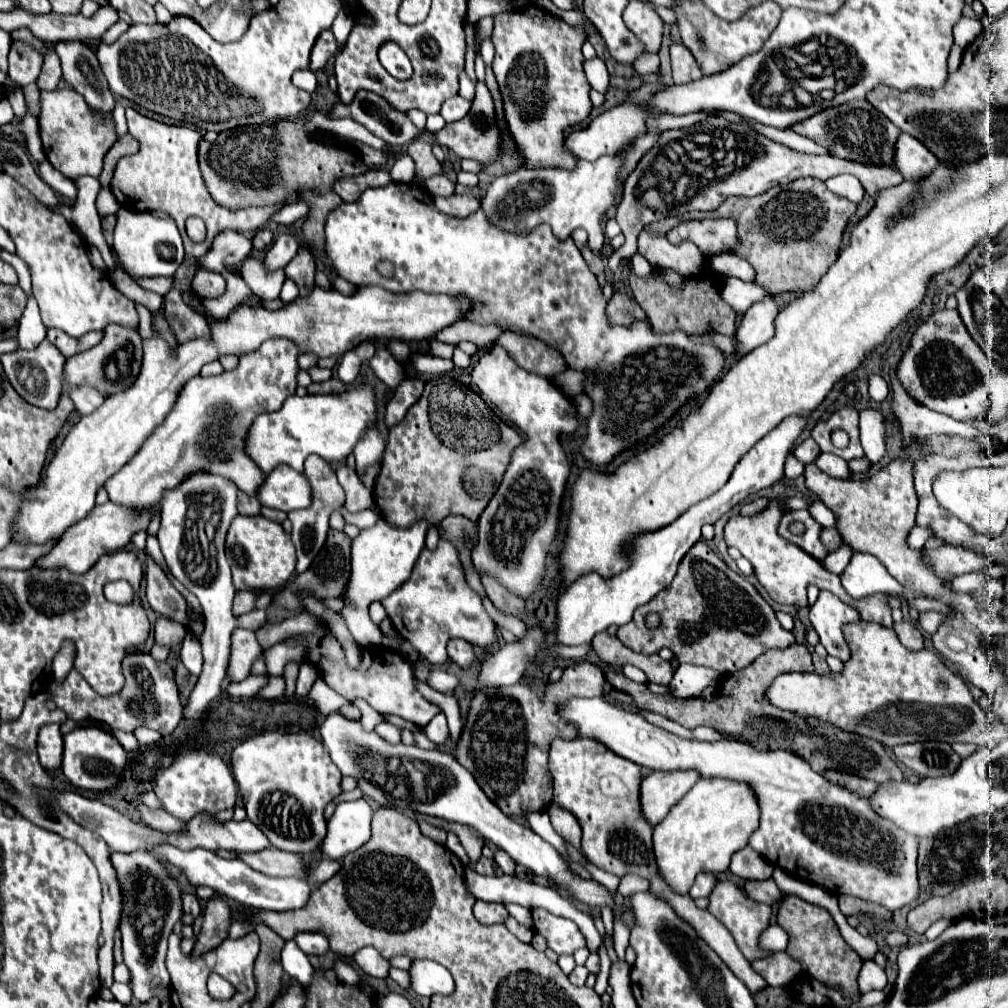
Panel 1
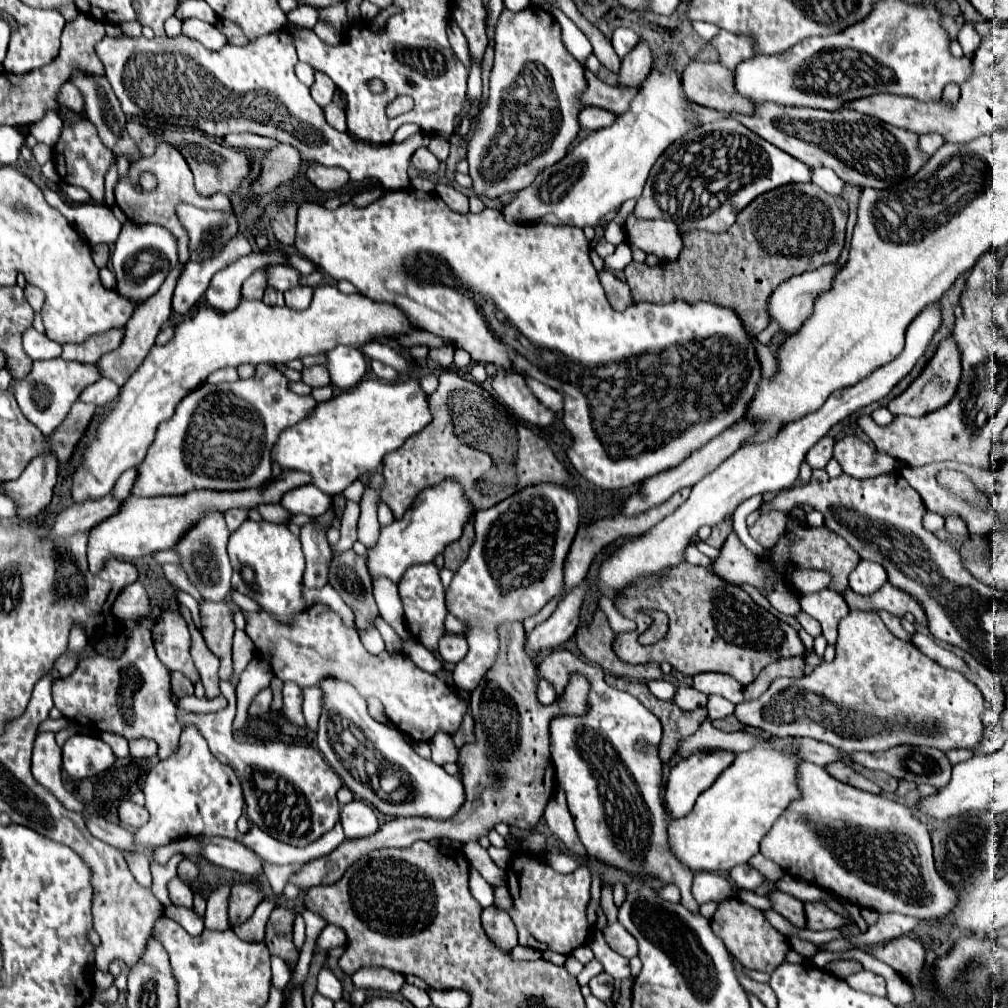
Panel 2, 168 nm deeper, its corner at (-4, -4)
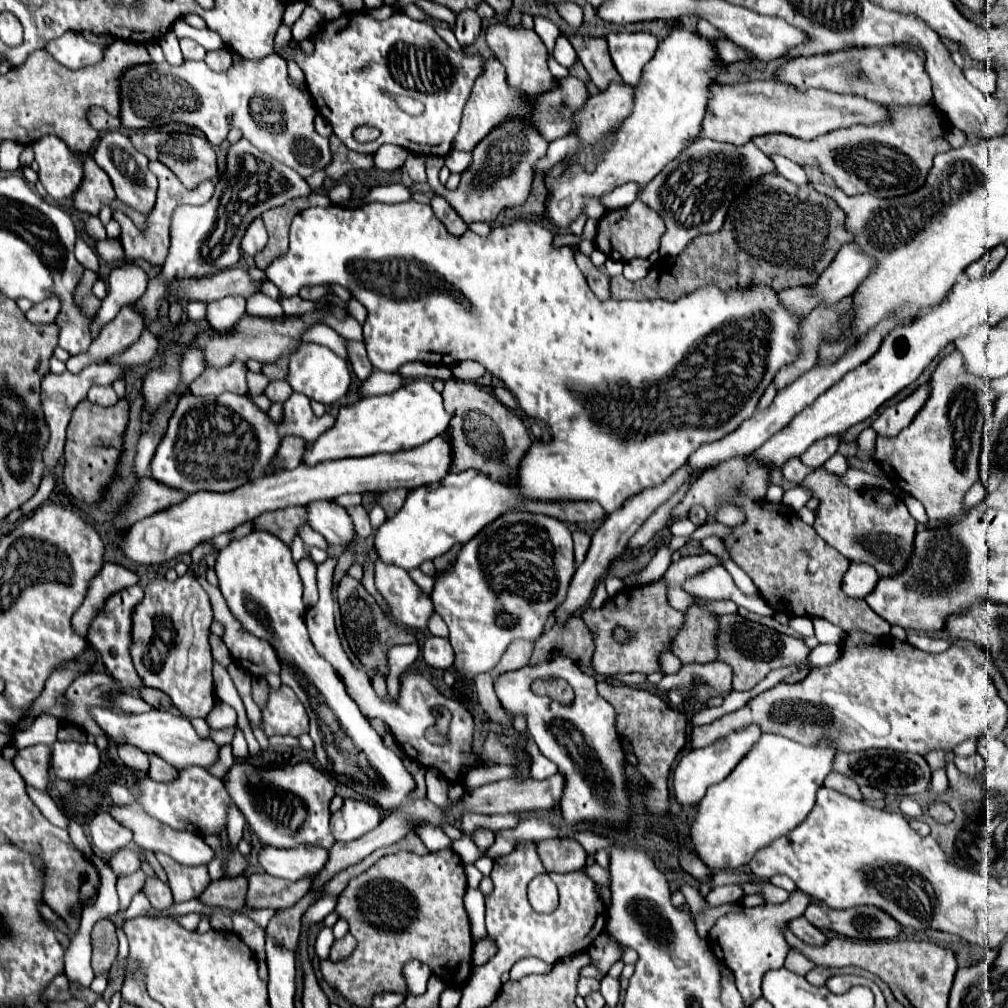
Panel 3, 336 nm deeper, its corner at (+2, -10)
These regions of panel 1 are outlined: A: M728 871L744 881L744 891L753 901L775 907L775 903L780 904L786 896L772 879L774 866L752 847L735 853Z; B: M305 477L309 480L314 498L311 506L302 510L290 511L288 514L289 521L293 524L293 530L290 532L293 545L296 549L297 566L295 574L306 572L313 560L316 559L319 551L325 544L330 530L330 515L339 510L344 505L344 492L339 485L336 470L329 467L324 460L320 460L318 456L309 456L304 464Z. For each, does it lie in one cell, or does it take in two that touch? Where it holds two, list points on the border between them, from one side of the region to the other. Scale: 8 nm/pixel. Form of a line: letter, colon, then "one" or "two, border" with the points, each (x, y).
A: two, border (771, 878), (757, 880), (744, 881)
B: one

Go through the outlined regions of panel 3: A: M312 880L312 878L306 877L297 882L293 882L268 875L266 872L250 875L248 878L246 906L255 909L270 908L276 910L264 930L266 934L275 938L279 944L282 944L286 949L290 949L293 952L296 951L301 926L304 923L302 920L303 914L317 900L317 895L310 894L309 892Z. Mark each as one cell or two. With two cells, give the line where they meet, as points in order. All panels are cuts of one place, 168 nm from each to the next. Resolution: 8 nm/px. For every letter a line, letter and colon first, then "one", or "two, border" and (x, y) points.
A: two, border (308, 892), (290, 906), (276, 910)

